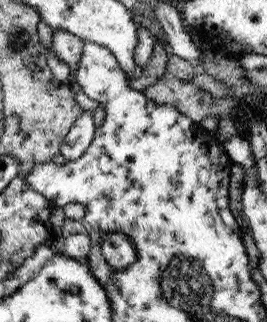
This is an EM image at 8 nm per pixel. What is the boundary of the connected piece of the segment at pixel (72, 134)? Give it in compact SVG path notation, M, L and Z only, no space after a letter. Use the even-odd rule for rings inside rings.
M83 111L69 129L61 145L61 155L69 161L79 159L86 153L95 137L95 122L91 111Z

